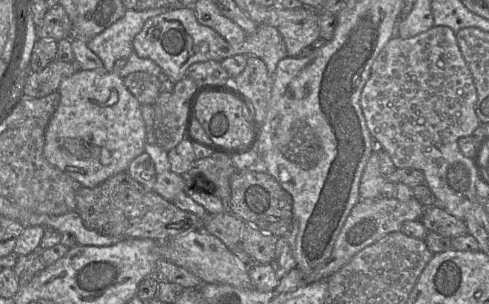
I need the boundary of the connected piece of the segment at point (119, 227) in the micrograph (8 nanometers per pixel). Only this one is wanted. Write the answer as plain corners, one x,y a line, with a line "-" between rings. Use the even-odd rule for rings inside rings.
127,171
117,173
101,184
86,188
80,186
75,195
76,212
84,226
114,239
153,239
167,241
177,235
204,230
204,220
181,210
154,190
147,189
134,180

